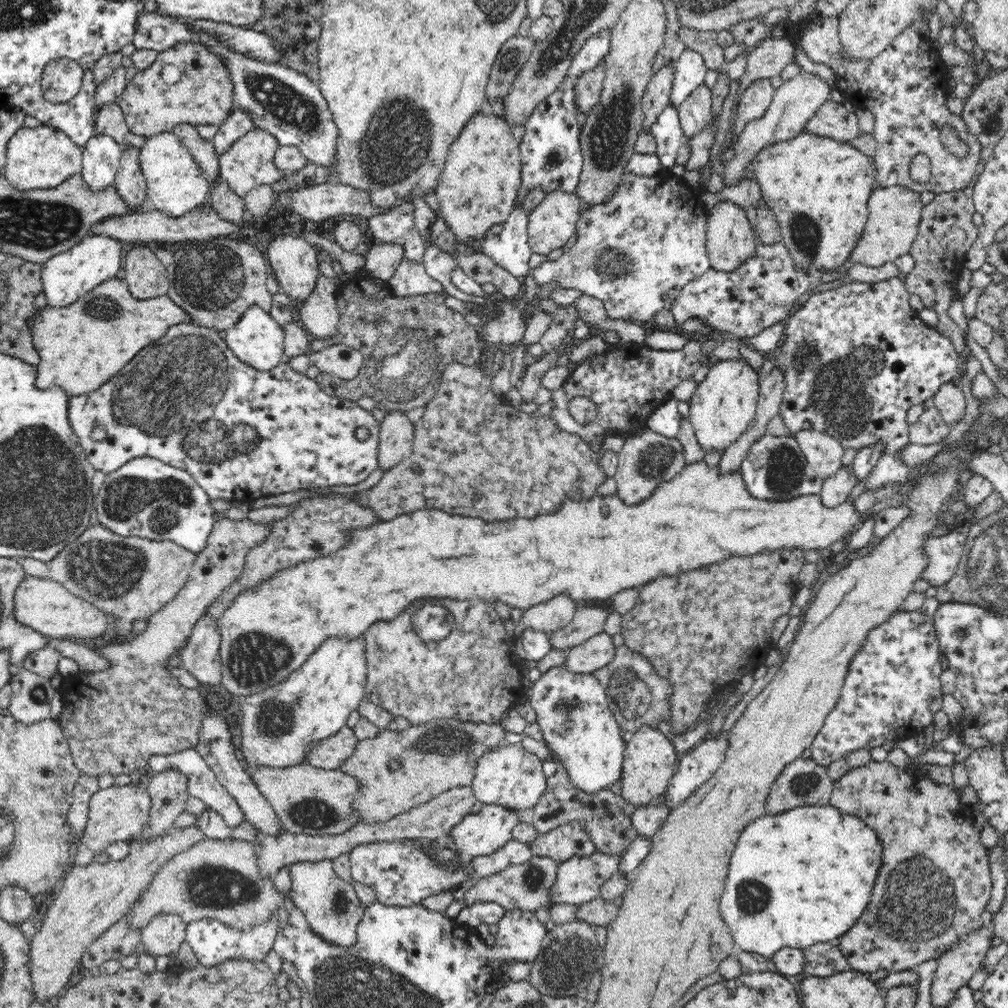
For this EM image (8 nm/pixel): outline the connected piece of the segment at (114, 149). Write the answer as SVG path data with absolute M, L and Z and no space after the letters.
M94 135L88 142L82 147L82 170L81 175L86 183L86 187L90 191L98 192L103 191L107 186L114 185L117 172L120 167L120 160L122 156L121 143L117 143L108 135Z

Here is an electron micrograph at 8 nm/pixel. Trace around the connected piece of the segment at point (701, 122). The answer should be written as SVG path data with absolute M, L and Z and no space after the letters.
M705 84L700 85L678 108L683 134L690 140L698 136L712 120L713 98Z

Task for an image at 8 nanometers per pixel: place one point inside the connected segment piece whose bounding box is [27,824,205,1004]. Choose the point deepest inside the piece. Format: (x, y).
(90, 899)

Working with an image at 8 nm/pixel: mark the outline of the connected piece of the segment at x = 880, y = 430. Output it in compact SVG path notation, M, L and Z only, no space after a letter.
M899 277L874 284L862 281L845 282L839 288L815 293L803 305L798 306L784 321L785 328L782 342L780 342L778 349L768 355L771 360L774 360L774 368L780 369L784 373L784 392L782 394L782 404L780 404L779 414L792 434L806 429L820 431L837 438L844 447L844 450L850 448L858 451L864 447L873 447L878 443L882 445L883 452L879 462L864 482L865 490L868 491L876 491L887 485L894 484L899 488L900 492L903 492L912 482L912 477L915 475L917 469L906 465L904 459L902 459L903 448L911 443L909 441L910 422L907 421L908 411L916 405L922 405L933 396L944 382L954 381L954 378L960 372L960 362L962 362L960 352L957 351L952 341L940 334L940 331L936 330L935 327L929 327L922 322L917 311L909 303L909 295L905 283Z

